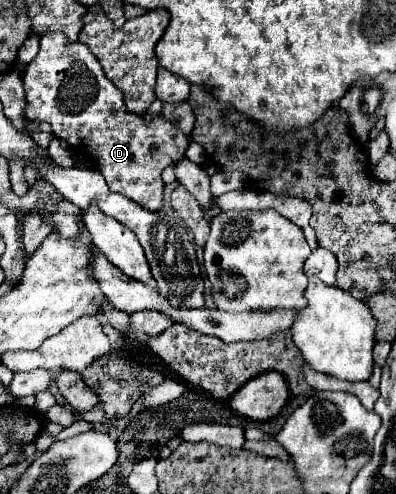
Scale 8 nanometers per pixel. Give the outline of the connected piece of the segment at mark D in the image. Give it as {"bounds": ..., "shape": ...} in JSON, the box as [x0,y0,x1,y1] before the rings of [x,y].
{"bounds":[23,32,189,212],"shape":[[[47,32],[41,36],[41,48],[35,60],[29,62],[23,84],[27,94],[27,120],[49,122],[57,138],[87,152],[111,190],[123,192],[151,212],[161,208],[161,172],[185,156],[189,146],[189,138],[181,130],[161,114],[145,122],[143,116],[127,112],[121,90],[105,78],[97,56],[81,42],[67,42],[63,32]]]}

